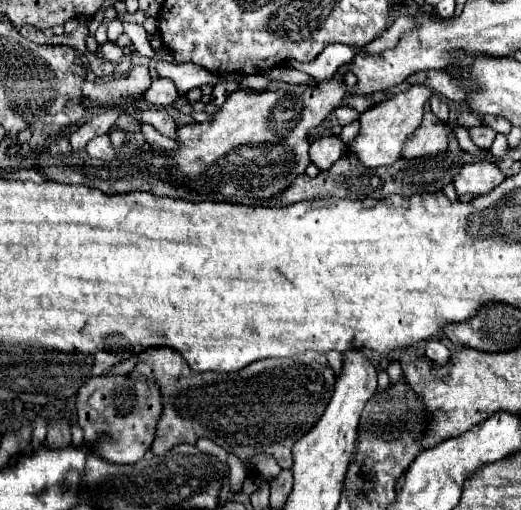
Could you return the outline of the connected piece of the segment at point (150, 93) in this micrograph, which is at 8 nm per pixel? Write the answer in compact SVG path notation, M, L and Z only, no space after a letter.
M158 78L152 82L152 86L144 92L144 100L152 104L152 108L166 108L178 98L178 90L172 80Z

